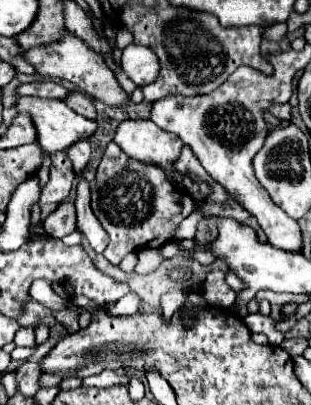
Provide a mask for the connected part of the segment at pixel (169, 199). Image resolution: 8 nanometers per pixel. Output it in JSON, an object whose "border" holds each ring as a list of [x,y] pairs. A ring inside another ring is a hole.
{"border":[[[114,142],[108,144],[106,154],[96,170],[94,188],[90,190],[92,210],[110,236],[108,248],[102,254],[112,264],[120,264],[128,252],[164,246],[172,240],[180,220],[190,216],[196,208],[192,196],[168,180],[164,170],[130,160]]]}

